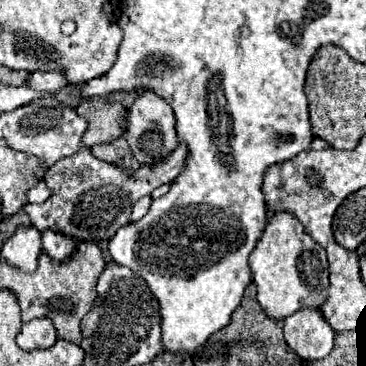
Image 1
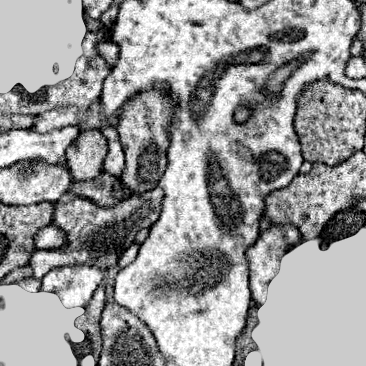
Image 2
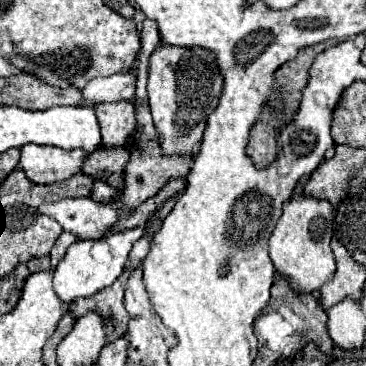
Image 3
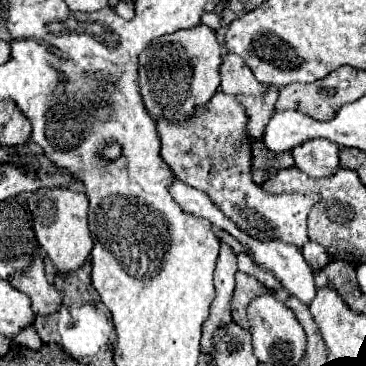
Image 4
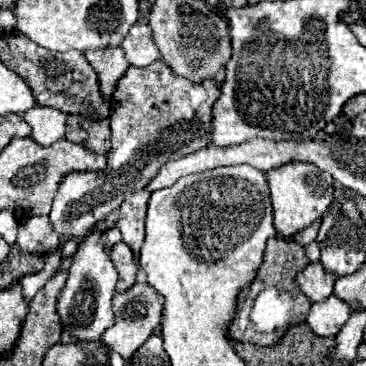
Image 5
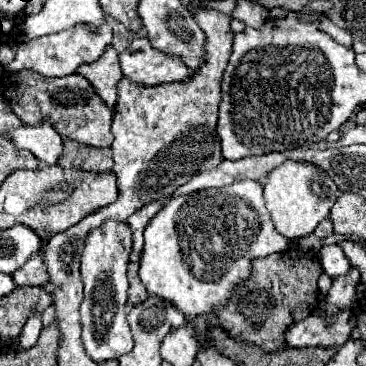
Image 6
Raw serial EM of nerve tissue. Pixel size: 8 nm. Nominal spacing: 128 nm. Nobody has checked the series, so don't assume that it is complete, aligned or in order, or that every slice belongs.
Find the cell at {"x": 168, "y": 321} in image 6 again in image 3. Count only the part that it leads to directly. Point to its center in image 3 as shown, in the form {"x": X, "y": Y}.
{"x": 113, "y": 358}

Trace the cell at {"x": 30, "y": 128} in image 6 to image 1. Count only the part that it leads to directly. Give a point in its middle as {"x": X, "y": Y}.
{"x": 51, "y": 130}

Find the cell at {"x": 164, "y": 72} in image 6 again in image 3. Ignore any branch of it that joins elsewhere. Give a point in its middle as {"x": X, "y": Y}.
{"x": 114, "y": 88}

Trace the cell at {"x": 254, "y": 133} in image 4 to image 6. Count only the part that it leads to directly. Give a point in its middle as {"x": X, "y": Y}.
{"x": 104, "y": 75}

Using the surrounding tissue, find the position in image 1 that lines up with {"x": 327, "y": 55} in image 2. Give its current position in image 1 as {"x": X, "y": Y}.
{"x": 344, "y": 32}

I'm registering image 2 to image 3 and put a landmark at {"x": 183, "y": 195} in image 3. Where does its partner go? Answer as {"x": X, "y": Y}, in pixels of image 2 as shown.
{"x": 157, "y": 213}

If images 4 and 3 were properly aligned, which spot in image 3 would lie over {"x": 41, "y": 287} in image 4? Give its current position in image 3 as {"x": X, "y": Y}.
{"x": 324, "y": 287}

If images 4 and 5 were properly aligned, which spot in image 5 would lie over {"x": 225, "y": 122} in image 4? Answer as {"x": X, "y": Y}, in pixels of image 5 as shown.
{"x": 140, "y": 98}

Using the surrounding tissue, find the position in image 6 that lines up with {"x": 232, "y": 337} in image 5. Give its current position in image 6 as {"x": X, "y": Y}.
{"x": 243, "y": 356}

